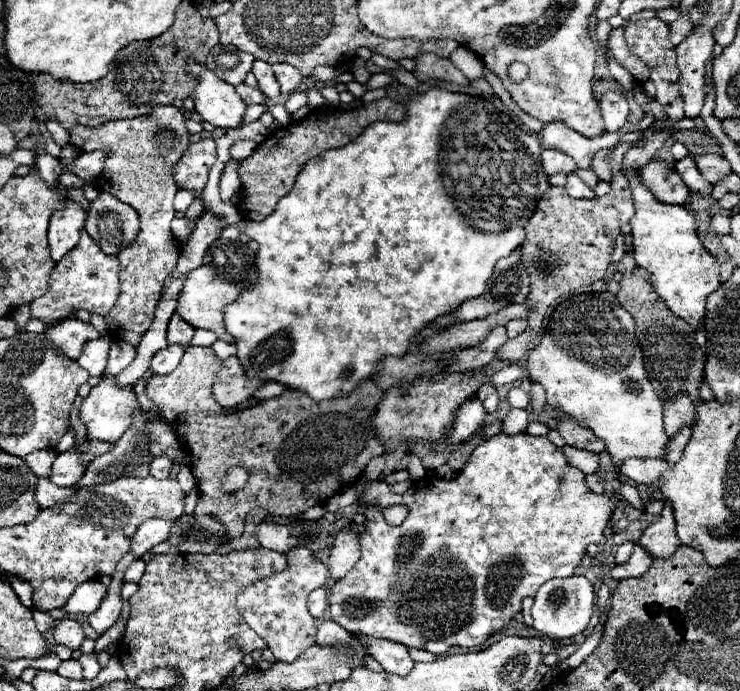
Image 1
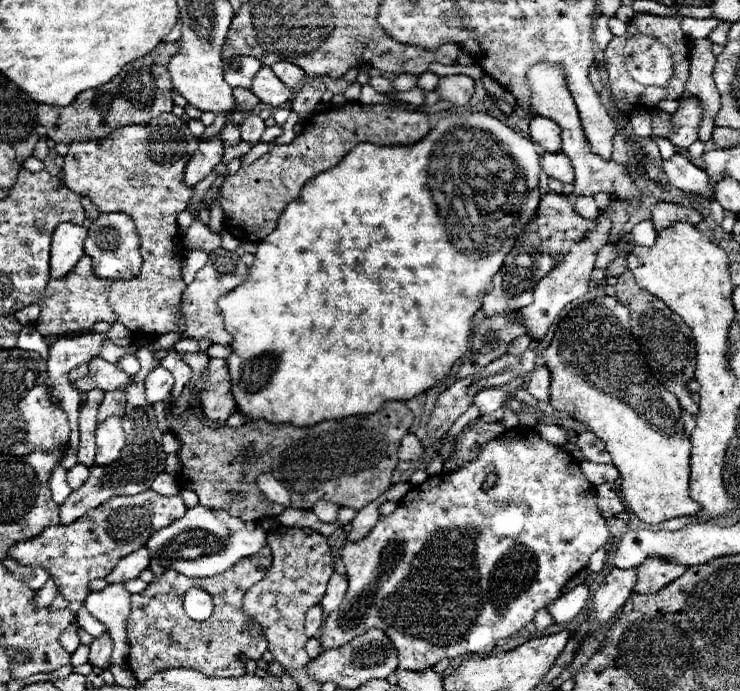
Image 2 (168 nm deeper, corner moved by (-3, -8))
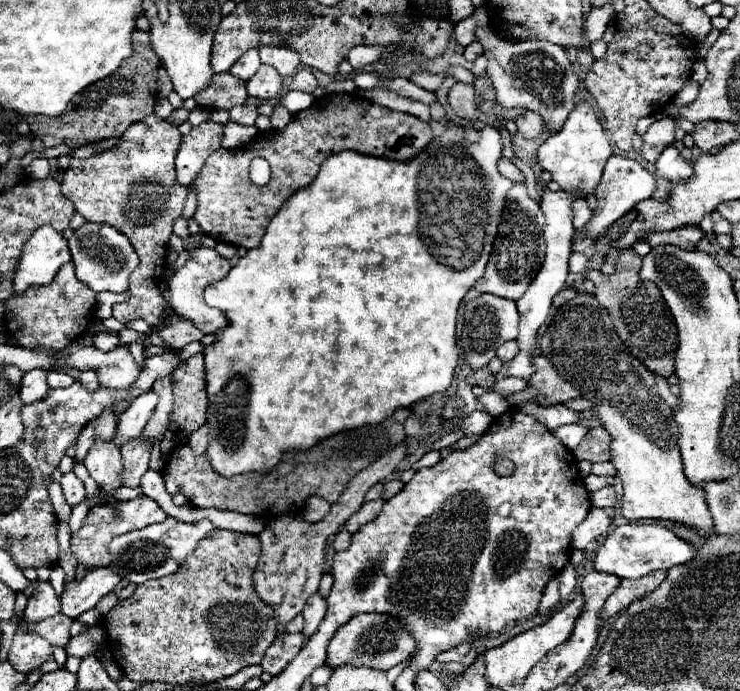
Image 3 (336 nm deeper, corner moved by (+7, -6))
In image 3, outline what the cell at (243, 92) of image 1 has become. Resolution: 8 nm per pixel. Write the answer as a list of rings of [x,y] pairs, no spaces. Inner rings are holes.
[[[214,74],[212,84],[202,90],[194,100],[202,108],[210,110],[230,110],[234,106],[242,106],[242,102],[248,98],[246,94],[246,84],[232,74]]]

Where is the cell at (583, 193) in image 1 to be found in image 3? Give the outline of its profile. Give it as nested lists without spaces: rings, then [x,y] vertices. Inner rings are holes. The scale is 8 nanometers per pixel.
[[[578,198],[578,200],[574,202],[572,210],[574,210],[574,228],[578,230],[578,228],[582,228],[582,226],[590,220],[592,210],[588,208],[588,204],[586,204],[586,200],[584,200],[584,198]]]

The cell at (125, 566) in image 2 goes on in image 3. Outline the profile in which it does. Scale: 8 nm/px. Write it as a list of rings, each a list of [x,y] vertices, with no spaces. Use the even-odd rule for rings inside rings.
[[[110,568],[92,570],[82,580],[70,582],[60,596],[62,614],[66,614],[74,620],[78,614],[94,608],[96,602],[102,596],[106,596],[108,592],[112,592],[118,582],[120,582],[118,574],[114,574],[114,570],[110,570]]]

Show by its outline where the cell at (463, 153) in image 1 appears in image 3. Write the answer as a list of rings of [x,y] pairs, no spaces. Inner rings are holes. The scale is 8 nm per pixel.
[[[452,120],[446,122],[442,136],[432,138],[432,142],[410,160],[366,156],[354,150],[332,154],[326,158],[314,182],[310,182],[310,186],[304,186],[304,190],[294,192],[284,202],[284,206],[268,224],[260,246],[248,250],[226,278],[206,288],[206,304],[220,308],[228,320],[228,326],[216,334],[216,340],[210,346],[204,348],[210,400],[206,420],[210,426],[210,444],[206,458],[218,474],[236,476],[254,470],[268,472],[278,464],[282,452],[286,450],[306,450],[330,434],[352,430],[364,424],[380,424],[396,408],[406,408],[430,394],[444,392],[452,384],[454,368],[458,364],[458,346],[454,338],[458,306],[474,282],[484,274],[498,232],[496,228],[506,206],[506,192],[514,184],[498,172],[496,164],[500,158],[502,138],[496,126],[484,126],[480,130],[480,140],[470,142],[466,138],[466,130]]]

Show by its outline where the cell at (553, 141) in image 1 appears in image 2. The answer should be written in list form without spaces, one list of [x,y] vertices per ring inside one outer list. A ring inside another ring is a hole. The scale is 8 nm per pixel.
[[[534,116],[530,120],[530,136],[538,142],[546,152],[556,152],[562,148],[560,140],[560,126],[544,116]]]

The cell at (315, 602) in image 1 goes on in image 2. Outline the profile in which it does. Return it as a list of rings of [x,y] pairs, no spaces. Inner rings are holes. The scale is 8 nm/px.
[[[312,606],[306,612],[306,636],[316,638],[322,630],[322,622],[324,622],[324,612],[320,612],[320,606]]]

